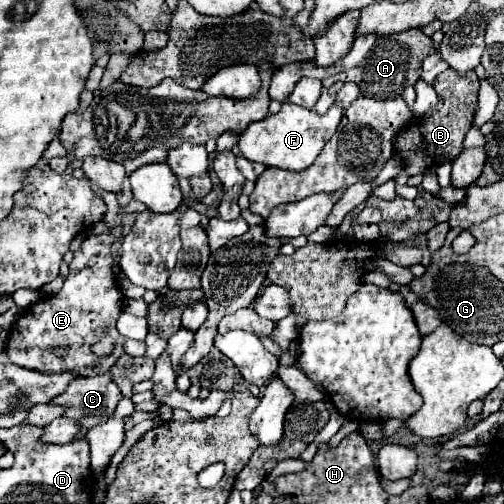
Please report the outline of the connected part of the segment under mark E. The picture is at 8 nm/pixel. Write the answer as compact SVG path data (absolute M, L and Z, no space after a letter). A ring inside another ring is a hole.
M121 229L109 235L89 235L81 249L73 253L75 257L69 265L69 277L65 279L63 289L57 295L31 305L11 327L7 353L15 365L41 373L73 371L81 377L89 377L103 375L117 363L119 355L123 355L123 337L119 337L115 327L121 313L121 291L111 271L113 257L109 247L119 235ZM103 337L111 337L117 345L111 355L97 357L91 351L91 345Z

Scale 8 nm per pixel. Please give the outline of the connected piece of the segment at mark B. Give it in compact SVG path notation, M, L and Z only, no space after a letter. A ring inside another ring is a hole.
M447 69L435 79L433 87L439 95L437 109L429 117L417 119L413 125L409 123L407 129L401 131L395 139L395 151L401 155L409 175L417 175L423 169L433 167L439 157L457 157L463 151L461 147L463 137L473 123L473 113L475 113L477 95L479 95L479 81L475 71L467 73L465 77L459 77L451 69Z

